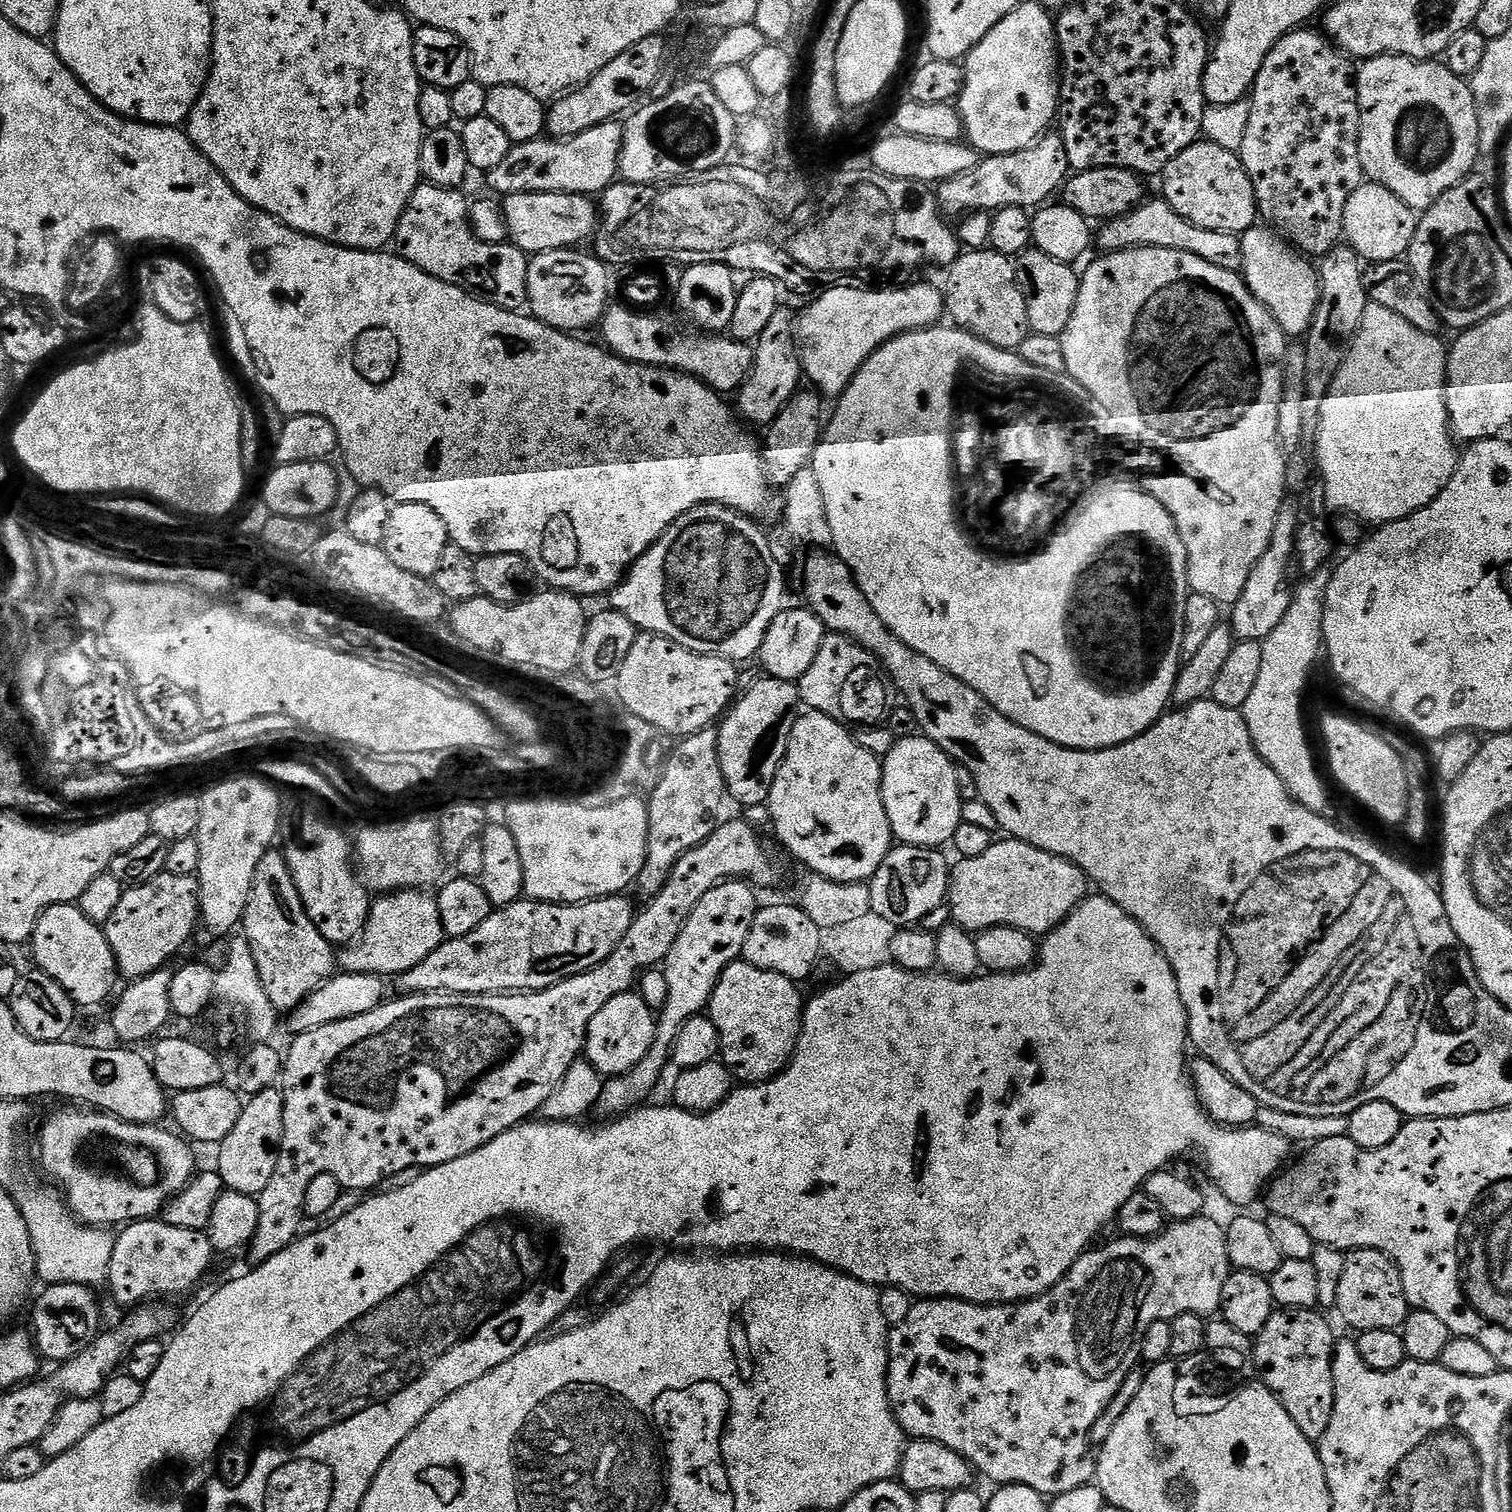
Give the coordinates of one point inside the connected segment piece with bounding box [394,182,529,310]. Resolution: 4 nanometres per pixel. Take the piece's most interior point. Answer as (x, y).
(433, 233)

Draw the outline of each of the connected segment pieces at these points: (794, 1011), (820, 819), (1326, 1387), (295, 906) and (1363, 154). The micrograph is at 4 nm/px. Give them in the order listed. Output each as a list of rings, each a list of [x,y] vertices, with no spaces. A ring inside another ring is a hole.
[[[743,962],[731,964],[716,983],[707,1011],[714,1026],[720,1031],[720,1056],[737,1081],[745,1085],[762,1084],[783,1072],[796,1053],[796,1040],[800,1037],[800,1022],[804,1014],[805,997],[800,997],[797,981],[781,972],[767,972],[758,966]]]
[[[811,710],[797,715],[784,761],[780,764],[774,786],[768,795],[766,811],[772,815],[776,836],[784,843],[785,850],[794,859],[801,860],[807,871],[847,884],[871,881],[894,847],[892,827],[882,802],[881,771],[881,757],[863,748],[855,735],[840,721]]]
[[[1280,1308],[1272,1313],[1260,1335],[1254,1340],[1254,1361],[1264,1387],[1279,1396],[1286,1414],[1298,1422],[1306,1438],[1319,1442],[1330,1426],[1334,1410],[1332,1328],[1311,1308]]]
[[[270,850],[262,862],[258,862],[244,911],[242,935],[253,948],[254,960],[266,994],[281,1013],[291,1013],[292,1009],[337,971],[338,956],[334,946],[322,938],[318,926],[310,922],[283,851]]]
[[[1385,54],[1363,61],[1359,65],[1354,79],[1356,82],[1356,93],[1358,94],[1358,106],[1360,107],[1360,141],[1358,142],[1358,154],[1362,158],[1364,175],[1371,183],[1386,186],[1391,192],[1398,194],[1398,198],[1402,198],[1402,202],[1406,202],[1406,206],[1410,206],[1414,210],[1423,210],[1431,206],[1439,196],[1446,194],[1446,190],[1458,186],[1458,182],[1462,182],[1467,176],[1473,175],[1475,168],[1472,167],[1475,166],[1476,159],[1482,156],[1482,149],[1480,147],[1480,123],[1478,122],[1478,110],[1474,102],[1472,85],[1465,77],[1454,74],[1442,62],[1437,62],[1435,59],[1412,60],[1408,56]]]

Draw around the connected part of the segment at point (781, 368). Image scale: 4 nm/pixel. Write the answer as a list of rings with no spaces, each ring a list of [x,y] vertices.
[[[781,306],[774,314],[774,318],[770,318],[766,330],[762,330],[760,339],[755,341],[754,363],[748,375],[745,376],[744,383],[735,393],[735,407],[749,425],[773,424],[784,405],[797,395],[798,389],[801,387],[801,385],[799,386],[800,380],[802,381],[802,369],[794,331],[794,312],[791,312],[788,306]]]

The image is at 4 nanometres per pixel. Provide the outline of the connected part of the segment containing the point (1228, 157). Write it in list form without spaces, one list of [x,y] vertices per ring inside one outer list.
[[[1207,142],[1191,144],[1166,165],[1162,179],[1162,199],[1186,222],[1202,226],[1202,230],[1241,234],[1258,224],[1254,186],[1237,153]]]

